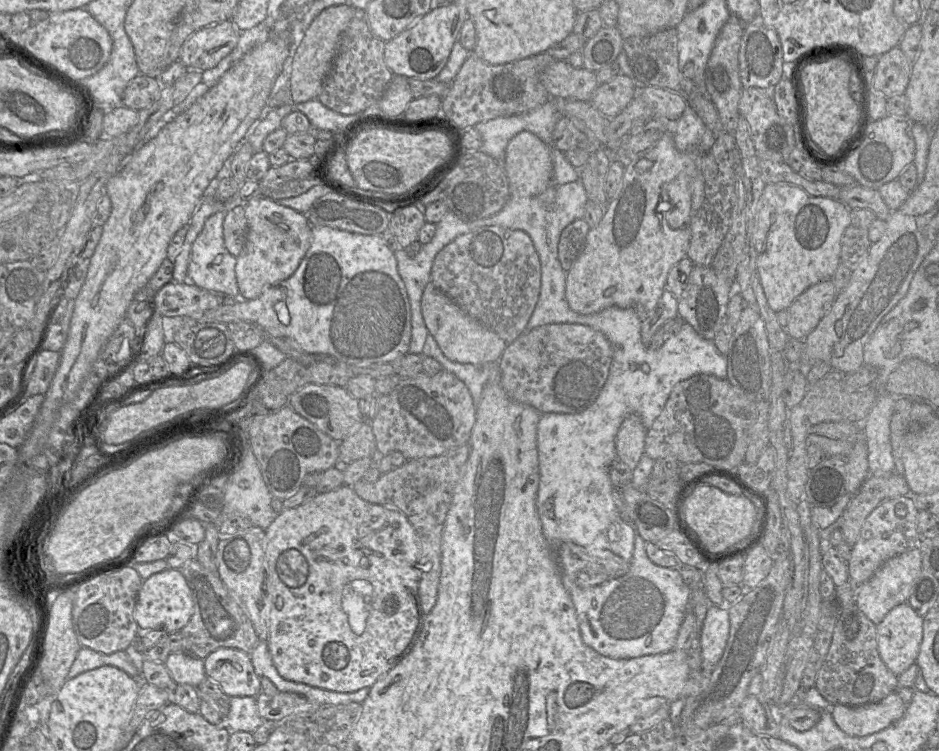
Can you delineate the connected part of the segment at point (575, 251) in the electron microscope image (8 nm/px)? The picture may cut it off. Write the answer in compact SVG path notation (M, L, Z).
M582 218L570 223L562 231L558 245L558 257L566 272L571 269L583 249L589 229L589 225Z

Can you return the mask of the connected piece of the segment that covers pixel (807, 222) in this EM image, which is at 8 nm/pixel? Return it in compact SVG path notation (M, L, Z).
M780 182L765 185L762 195L756 206L756 215L754 217L753 231L751 234L751 244L756 252L756 268L759 275L760 283L762 285L767 303L775 313L782 310L787 310L793 303L793 301L812 285L815 285L827 279L832 279L838 268L838 265L841 262L841 239L844 231L850 224L850 211L851 210L838 199L811 196L802 188L792 183Z

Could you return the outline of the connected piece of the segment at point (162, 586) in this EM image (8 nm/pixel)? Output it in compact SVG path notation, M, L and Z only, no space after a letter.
M167 568L142 581L134 606L134 619L140 631L159 629L167 633L180 631L193 614L193 599L179 569Z

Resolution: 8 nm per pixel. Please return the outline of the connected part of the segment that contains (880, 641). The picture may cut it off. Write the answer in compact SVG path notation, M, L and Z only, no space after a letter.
M908 602L891 609L876 625L878 653L896 676L916 663L923 637L923 617Z

